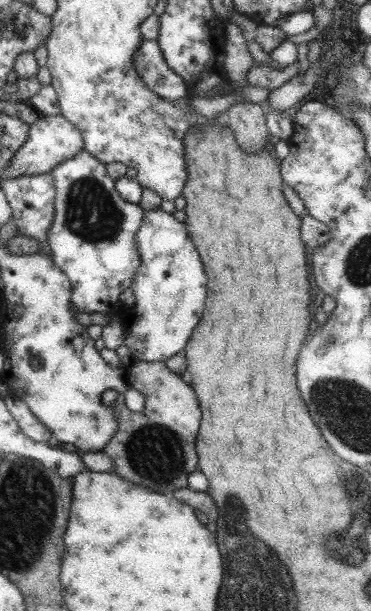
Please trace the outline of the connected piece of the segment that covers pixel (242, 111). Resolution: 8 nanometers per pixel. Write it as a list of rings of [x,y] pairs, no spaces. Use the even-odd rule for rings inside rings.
[[[245,100],[234,102],[225,112],[225,120],[243,151],[257,153],[268,145],[265,142],[268,134],[266,115],[261,104]]]

